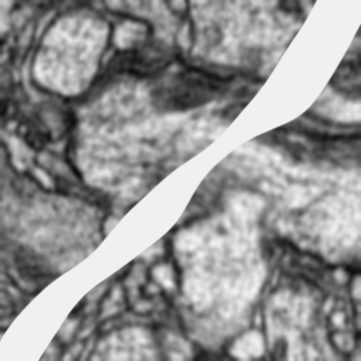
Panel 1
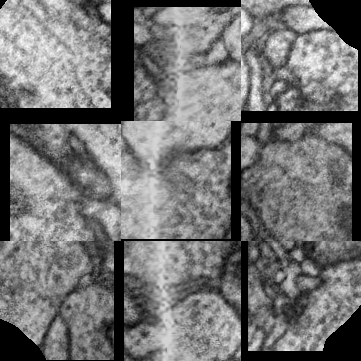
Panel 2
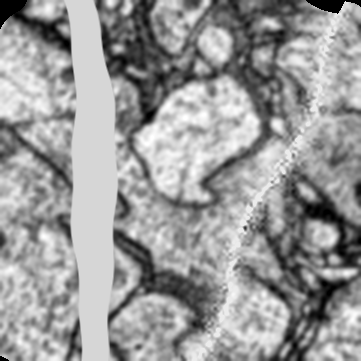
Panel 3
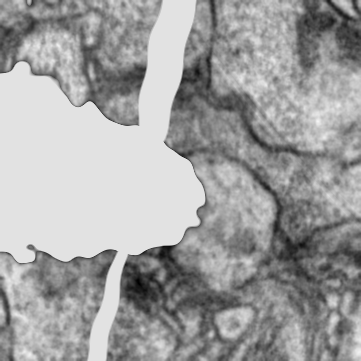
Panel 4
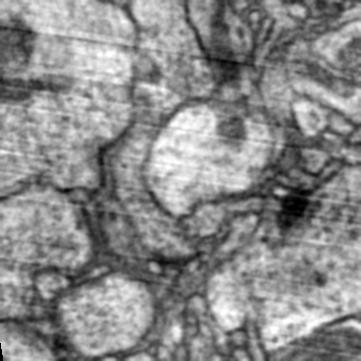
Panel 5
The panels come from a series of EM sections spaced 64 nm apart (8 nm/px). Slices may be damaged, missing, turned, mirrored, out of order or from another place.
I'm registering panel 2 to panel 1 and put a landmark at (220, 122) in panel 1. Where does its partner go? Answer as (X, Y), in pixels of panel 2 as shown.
(119, 191)

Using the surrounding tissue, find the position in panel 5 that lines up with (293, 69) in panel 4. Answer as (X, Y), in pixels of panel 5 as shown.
(49, 99)

